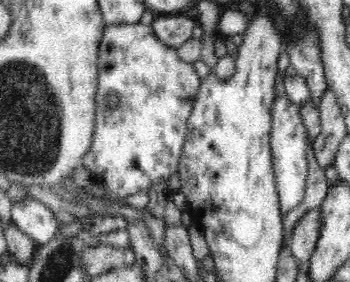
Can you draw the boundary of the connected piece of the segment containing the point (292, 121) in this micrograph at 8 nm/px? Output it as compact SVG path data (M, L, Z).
M286 94L276 97L272 107L271 153L275 184L283 216L301 204L308 175L308 131L300 115L300 105L292 103Z

